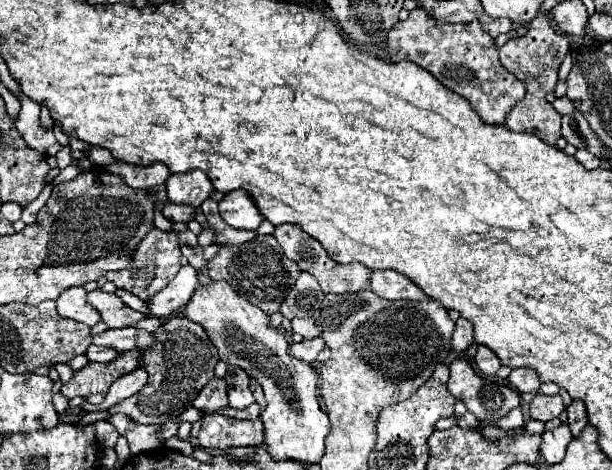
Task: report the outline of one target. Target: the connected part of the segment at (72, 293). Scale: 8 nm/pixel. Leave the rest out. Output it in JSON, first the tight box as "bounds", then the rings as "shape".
{"bounds":[56,287,100,327],"shape":[[[70,287],[66,289],[58,299],[56,299],[56,309],[62,317],[86,323],[88,327],[94,327],[100,323],[98,311],[86,301],[86,291],[84,287]]]}

